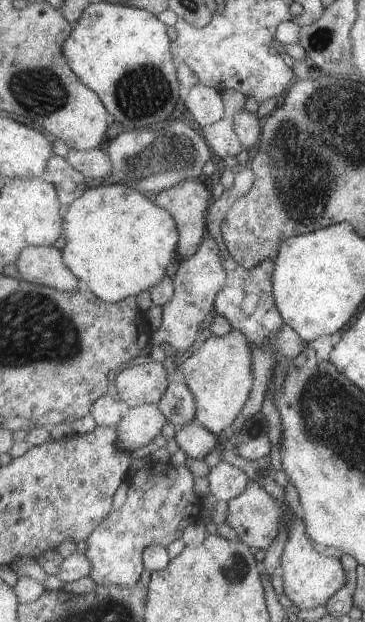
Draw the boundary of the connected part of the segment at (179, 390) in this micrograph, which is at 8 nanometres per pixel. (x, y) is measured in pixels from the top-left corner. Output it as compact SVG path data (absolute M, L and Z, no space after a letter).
M171 381L166 395L158 401L161 411L177 429L191 423L196 418L196 401L194 393L186 382Z

